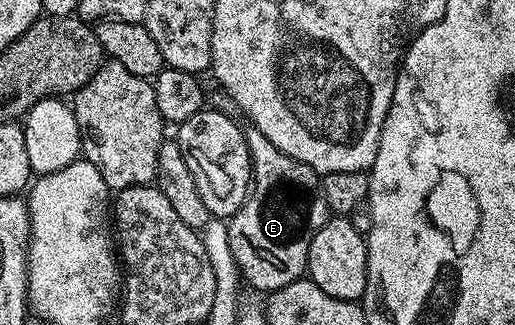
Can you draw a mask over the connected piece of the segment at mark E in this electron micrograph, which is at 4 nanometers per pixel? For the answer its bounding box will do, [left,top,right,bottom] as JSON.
[226,128,329,291]

